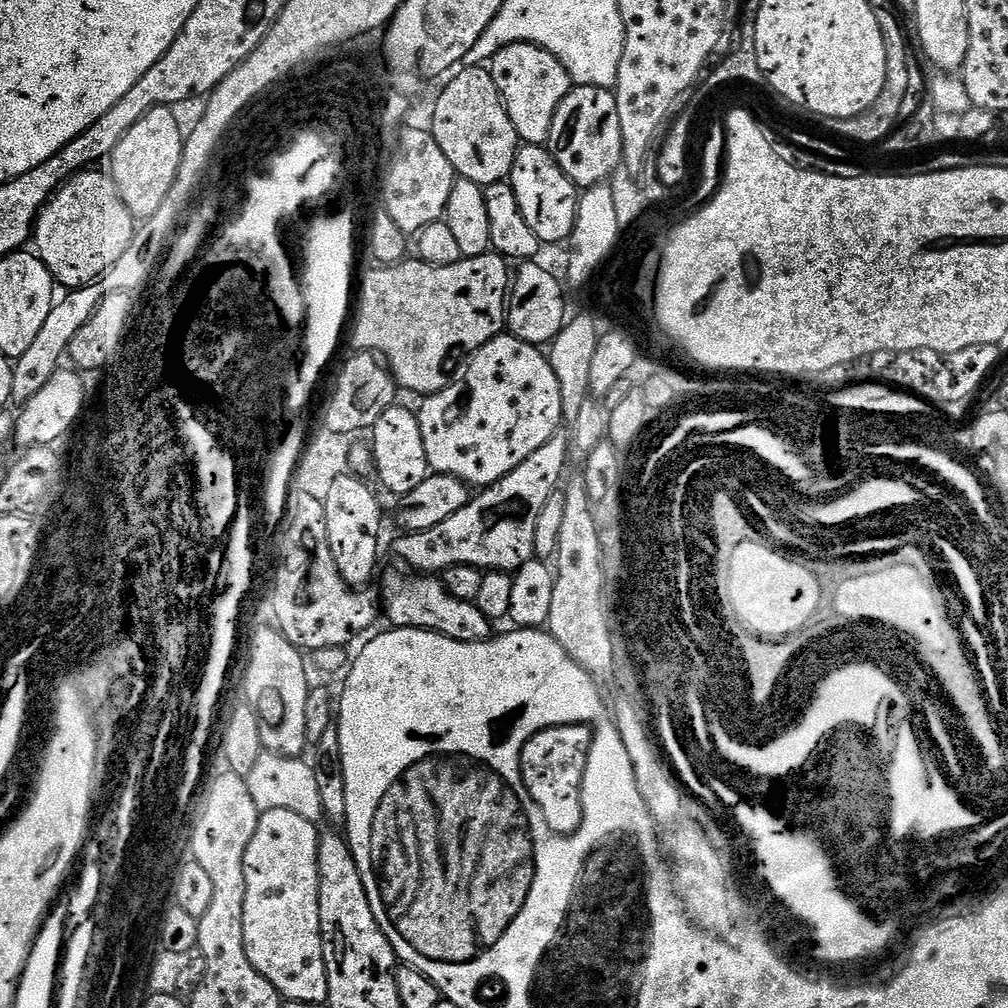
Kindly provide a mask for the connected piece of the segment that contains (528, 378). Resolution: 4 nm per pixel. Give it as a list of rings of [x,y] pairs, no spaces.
[[[511,334],[493,336],[467,364],[468,369],[461,380],[453,379],[449,387],[419,401],[418,415],[422,446],[426,446],[431,471],[442,476],[456,476],[473,489],[483,490],[526,462],[534,450],[541,448],[550,437],[561,431],[561,391],[549,357],[537,345],[522,342]]]

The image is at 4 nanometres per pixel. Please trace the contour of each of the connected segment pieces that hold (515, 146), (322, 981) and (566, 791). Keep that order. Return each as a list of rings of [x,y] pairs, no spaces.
[[[464,66],[452,78],[432,108],[430,131],[433,138],[459,179],[481,186],[507,181],[522,141],[514,130],[514,122],[510,122],[510,114],[506,114],[491,71],[484,66]]]
[[[270,810],[260,813],[258,830],[254,830],[254,838],[250,838],[250,844],[246,846],[244,855],[244,905],[242,906],[242,934],[244,935],[244,949],[246,958],[250,958],[250,966],[278,990],[278,994],[285,1001],[293,1000],[296,1004],[321,1004],[328,1002],[328,979],[326,978],[326,962],[322,954],[322,934],[320,933],[320,915],[318,914],[318,890],[320,889],[320,879],[318,878],[318,842],[320,835],[317,825],[313,821],[301,818],[298,814],[293,814],[291,810]]]
[[[563,719],[561,723],[543,725],[524,737],[524,743],[520,744],[520,753],[517,755],[517,775],[526,786],[530,798],[538,802],[538,810],[542,810],[542,818],[546,818],[545,827],[553,838],[575,837],[582,820],[582,778],[586,774],[586,762],[590,754],[590,746],[594,739],[593,725],[586,722],[576,722],[571,719]]]

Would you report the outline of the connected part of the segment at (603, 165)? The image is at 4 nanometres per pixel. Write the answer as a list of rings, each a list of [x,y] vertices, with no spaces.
[[[585,84],[573,87],[554,114],[546,147],[558,166],[562,166],[566,178],[575,182],[577,189],[585,190],[608,182],[615,167],[624,158],[622,126],[618,126],[615,91]]]

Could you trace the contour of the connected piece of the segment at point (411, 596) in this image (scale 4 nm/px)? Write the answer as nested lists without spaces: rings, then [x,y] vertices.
[[[392,572],[378,588],[382,601],[382,616],[389,620],[392,628],[421,628],[427,632],[437,632],[439,636],[449,636],[458,642],[477,644],[479,640],[491,640],[494,635],[494,624],[478,610],[470,600],[454,598],[444,588],[443,579],[432,574],[408,574]]]

